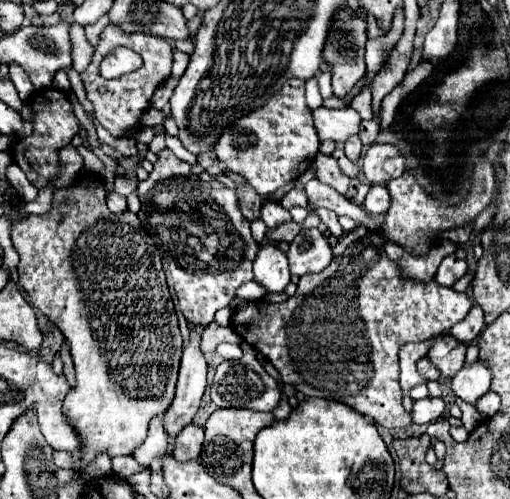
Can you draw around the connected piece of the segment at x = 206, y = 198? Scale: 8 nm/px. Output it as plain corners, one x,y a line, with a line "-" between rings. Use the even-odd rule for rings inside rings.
168,148
158,152
154,170
146,180
138,182
136,192
142,202
138,218
142,220
142,226
148,230
148,234
154,238
162,256
168,260
168,268
174,278
174,290
178,294
184,318
192,324
208,326
214,320
214,314
220,308
228,306
228,302
234,298
234,292
242,284
252,280
252,262
260,248
252,238
250,222
238,210
236,192
230,188
212,190
192,172
192,166
188,162
176,158

